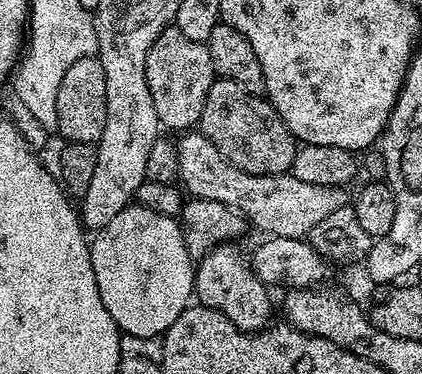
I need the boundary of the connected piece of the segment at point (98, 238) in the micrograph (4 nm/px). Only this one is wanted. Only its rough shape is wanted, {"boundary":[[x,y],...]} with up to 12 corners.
{"boundary":[[134,203],[90,246],[119,330],[163,336],[196,265],[181,224]]}

